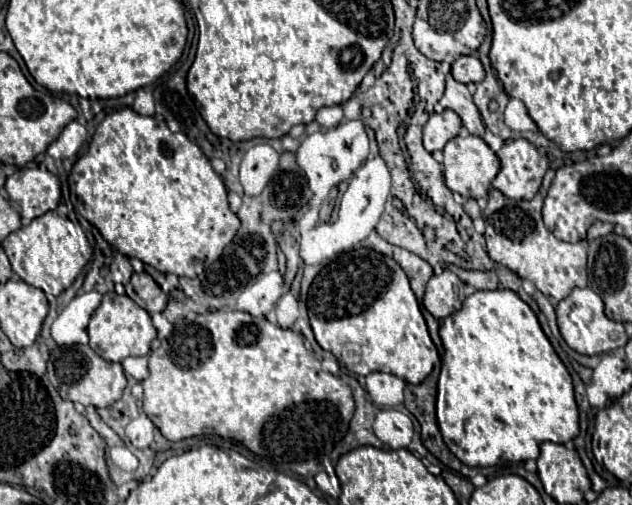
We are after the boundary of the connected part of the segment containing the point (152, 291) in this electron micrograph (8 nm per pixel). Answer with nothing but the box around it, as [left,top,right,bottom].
[125,272,167,313]

